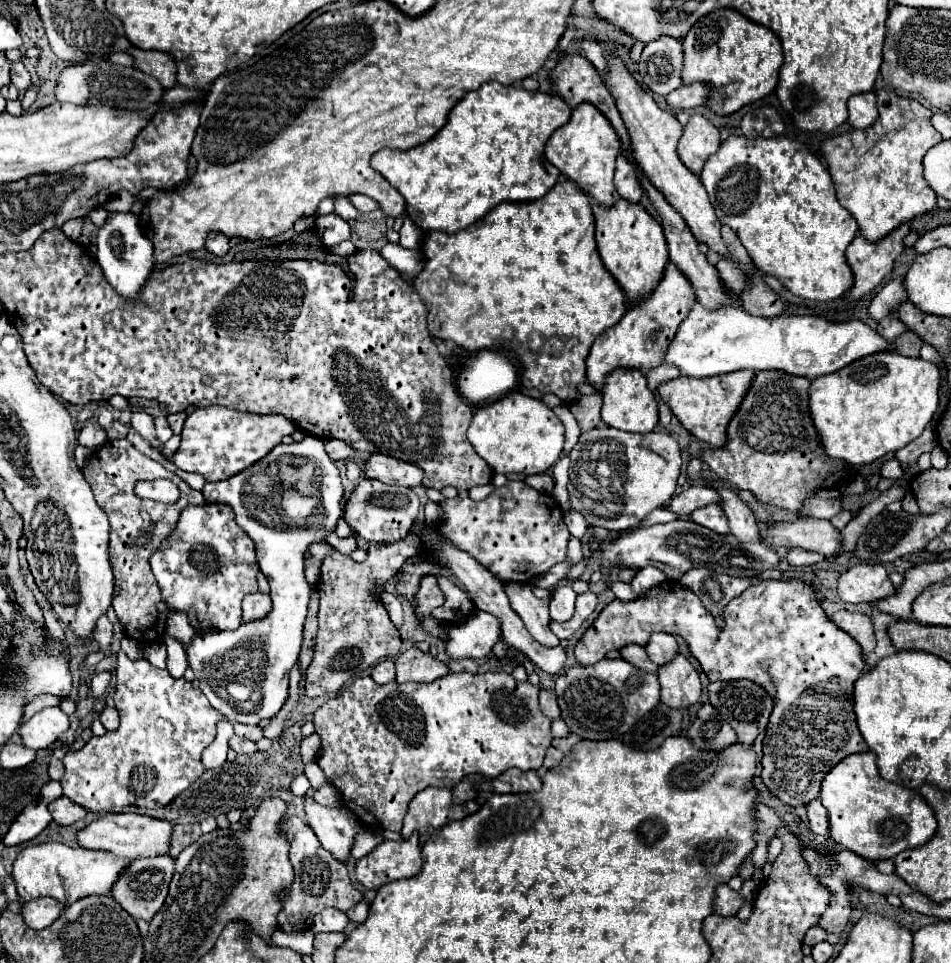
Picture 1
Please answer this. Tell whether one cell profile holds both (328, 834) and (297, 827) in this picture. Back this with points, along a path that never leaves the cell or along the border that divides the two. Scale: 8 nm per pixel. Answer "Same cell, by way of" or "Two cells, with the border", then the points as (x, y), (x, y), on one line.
Two cells, with the border (305, 817), (309, 826), (317, 835), (321, 846), (333, 854), (339, 862), (347, 865)

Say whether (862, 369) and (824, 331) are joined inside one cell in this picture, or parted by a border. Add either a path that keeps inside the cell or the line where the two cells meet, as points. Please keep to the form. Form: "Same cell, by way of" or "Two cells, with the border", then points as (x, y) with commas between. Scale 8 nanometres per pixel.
Two cells, with the border (811, 381), (813, 378), (837, 373), (845, 368), (845, 366), (861, 358), (884, 351), (897, 350)

